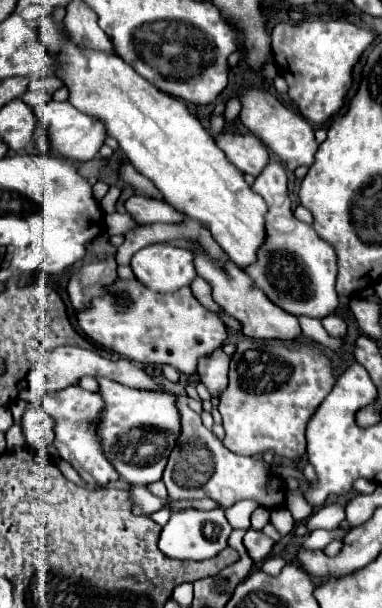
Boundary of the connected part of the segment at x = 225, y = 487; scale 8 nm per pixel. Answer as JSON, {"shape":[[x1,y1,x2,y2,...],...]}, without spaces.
{"shape":[[178,398,176,404,180,412,182,430,178,436,178,446,172,450,172,456,168,458,164,470,164,484,172,500,208,496,216,500,224,510,244,498,258,500,266,508,276,508,284,504,286,484,280,480,280,486,276,488,278,480,268,472,262,460,230,452,208,428,204,428,200,416,194,410,190,410,186,402]]}

